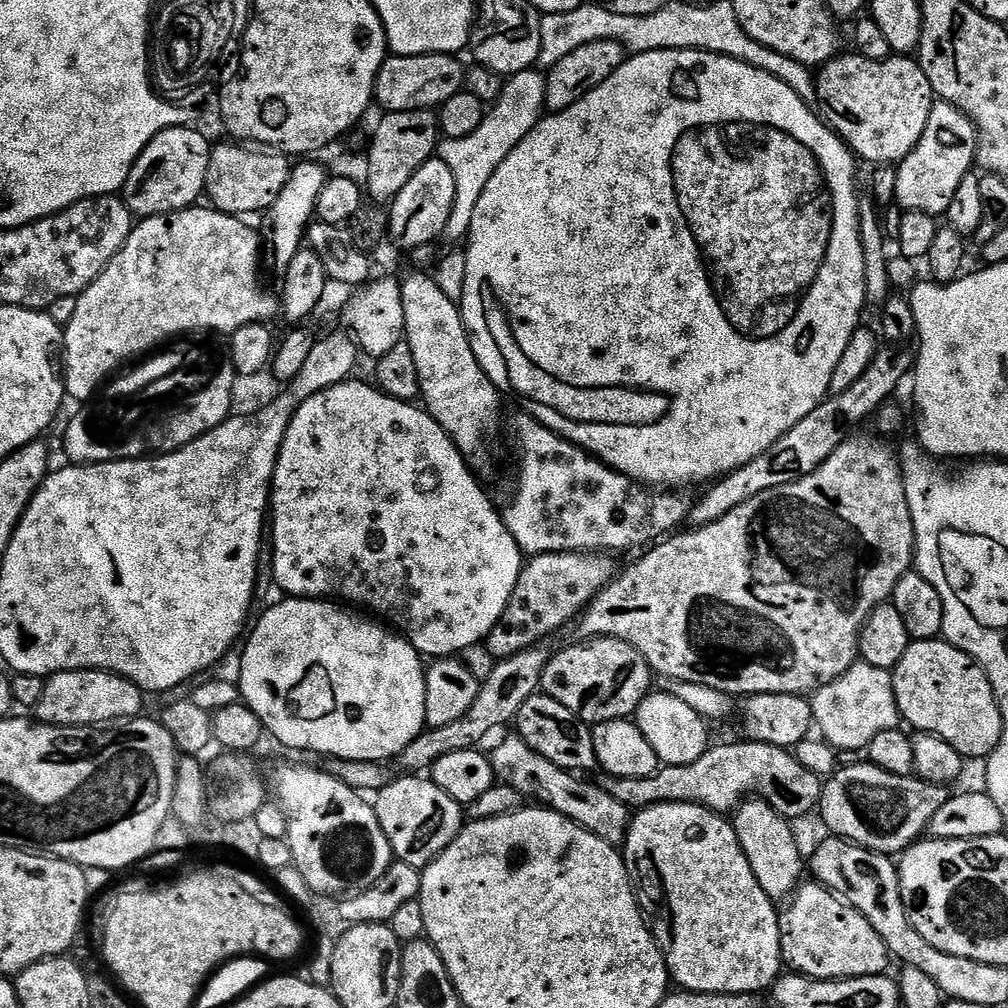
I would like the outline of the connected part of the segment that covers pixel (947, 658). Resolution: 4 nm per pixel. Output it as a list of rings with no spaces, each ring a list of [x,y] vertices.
[[[943,638],[912,640],[900,661],[896,663],[892,678],[900,719],[905,725],[909,724],[909,729],[917,728],[917,733],[937,736],[950,742],[950,746],[957,748],[965,758],[991,756],[1002,738],[1002,730],[1006,725],[1002,722],[1002,714],[992,684],[982,669],[962,650],[958,650]]]

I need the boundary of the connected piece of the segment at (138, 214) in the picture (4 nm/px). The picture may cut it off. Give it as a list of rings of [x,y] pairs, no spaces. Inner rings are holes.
[[[177,126],[174,128],[167,128],[167,130],[165,130],[165,132],[160,132],[158,135],[156,135],[155,138],[153,138],[151,140],[151,142],[149,142],[149,144],[146,146],[146,148],[144,150],[142,150],[142,154],[140,155],[138,162],[136,163],[135,167],[133,168],[133,173],[135,174],[135,176],[133,177],[133,179],[130,178],[130,179],[128,179],[128,181],[126,181],[126,183],[124,183],[124,191],[122,193],[122,202],[124,205],[127,206],[129,212],[132,213],[133,217],[136,217],[136,218],[147,218],[147,217],[164,218],[173,212],[182,212],[186,208],[193,207],[193,205],[195,205],[197,203],[197,201],[199,201],[196,199],[198,199],[199,196],[203,194],[203,192],[205,195],[206,185],[209,183],[209,180],[210,180],[210,172],[209,172],[209,176],[208,176],[208,163],[210,163],[212,160],[211,154],[208,153],[208,140],[206,137],[199,136],[198,133],[191,132],[190,129],[184,128],[184,127],[185,126]]]

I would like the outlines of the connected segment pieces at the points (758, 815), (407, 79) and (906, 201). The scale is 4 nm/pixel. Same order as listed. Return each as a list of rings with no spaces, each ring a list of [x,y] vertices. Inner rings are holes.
[[[748,798],[734,813],[736,837],[740,840],[742,850],[758,878],[758,886],[766,890],[773,902],[787,901],[801,883],[800,871],[805,871],[806,860],[800,857],[800,844],[792,833],[792,828],[785,817],[772,809],[771,804],[763,798]]]
[[[389,55],[376,79],[375,103],[387,112],[422,112],[436,110],[466,84],[466,68],[451,56],[398,56]]]
[[[936,102],[932,105],[932,112],[928,116],[928,121],[924,127],[924,133],[922,134],[919,142],[913,148],[911,152],[900,161],[896,170],[896,182],[892,184],[894,200],[896,204],[900,204],[904,209],[903,211],[919,211],[923,206],[922,204],[930,204],[933,200],[950,200],[955,194],[959,184],[961,184],[964,177],[971,173],[973,169],[973,160],[969,150],[965,144],[968,144],[972,140],[972,132],[974,136],[974,125],[959,108],[954,107],[953,104],[947,102]]]

